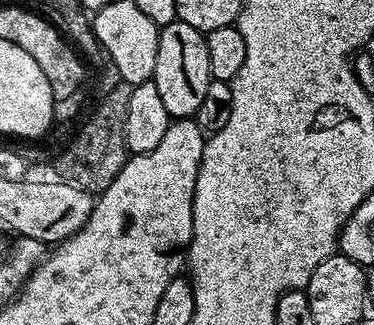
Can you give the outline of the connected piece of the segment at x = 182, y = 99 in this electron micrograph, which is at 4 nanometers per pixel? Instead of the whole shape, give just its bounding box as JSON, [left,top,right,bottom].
[152,19,212,119]

